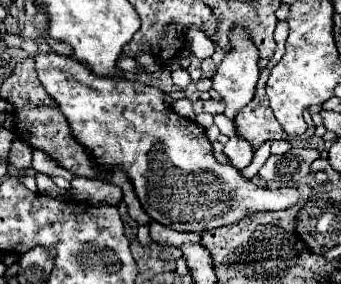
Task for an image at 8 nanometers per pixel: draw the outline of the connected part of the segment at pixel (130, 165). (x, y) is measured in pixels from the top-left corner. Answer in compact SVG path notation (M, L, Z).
M55 52L37 54L35 68L43 88L55 98L61 112L69 120L75 138L85 144L85 148L97 158L103 168L113 168L117 164L123 166L135 186L135 194L139 196L143 210L153 220L179 232L205 232L217 226L235 224L255 212L287 210L297 204L301 194L299 188L261 188L247 180L235 166L219 164L213 156L213 148L205 136L203 126L175 114L173 108L165 102L161 90L125 78L103 80L101 76L91 76L91 72L87 72L87 68L83 68L83 64L79 64L77 60Z

